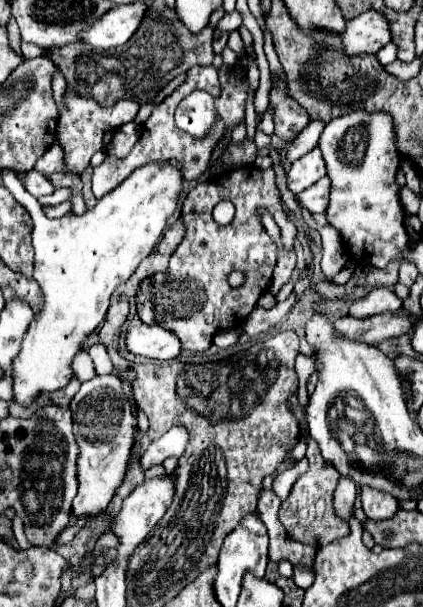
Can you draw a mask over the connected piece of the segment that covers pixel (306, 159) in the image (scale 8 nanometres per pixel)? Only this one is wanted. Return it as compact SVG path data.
M315 148L291 164L287 172L287 188L293 194L299 194L301 190L321 180L323 176L325 176L325 162L321 158L321 150Z

